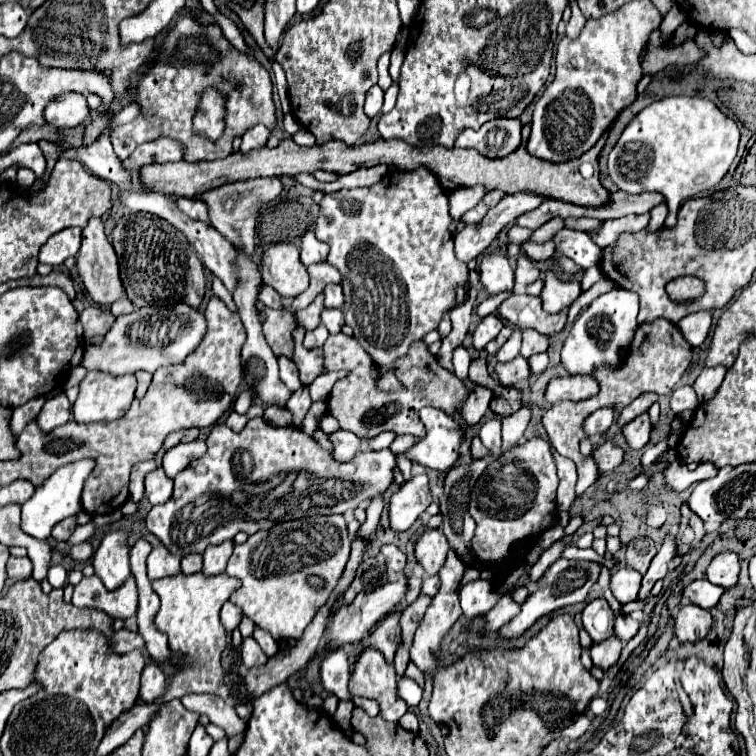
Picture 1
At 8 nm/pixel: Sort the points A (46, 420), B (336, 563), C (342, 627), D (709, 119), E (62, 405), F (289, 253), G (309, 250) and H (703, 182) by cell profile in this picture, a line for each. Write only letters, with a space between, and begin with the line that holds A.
A E
B
C
D H
F
G

